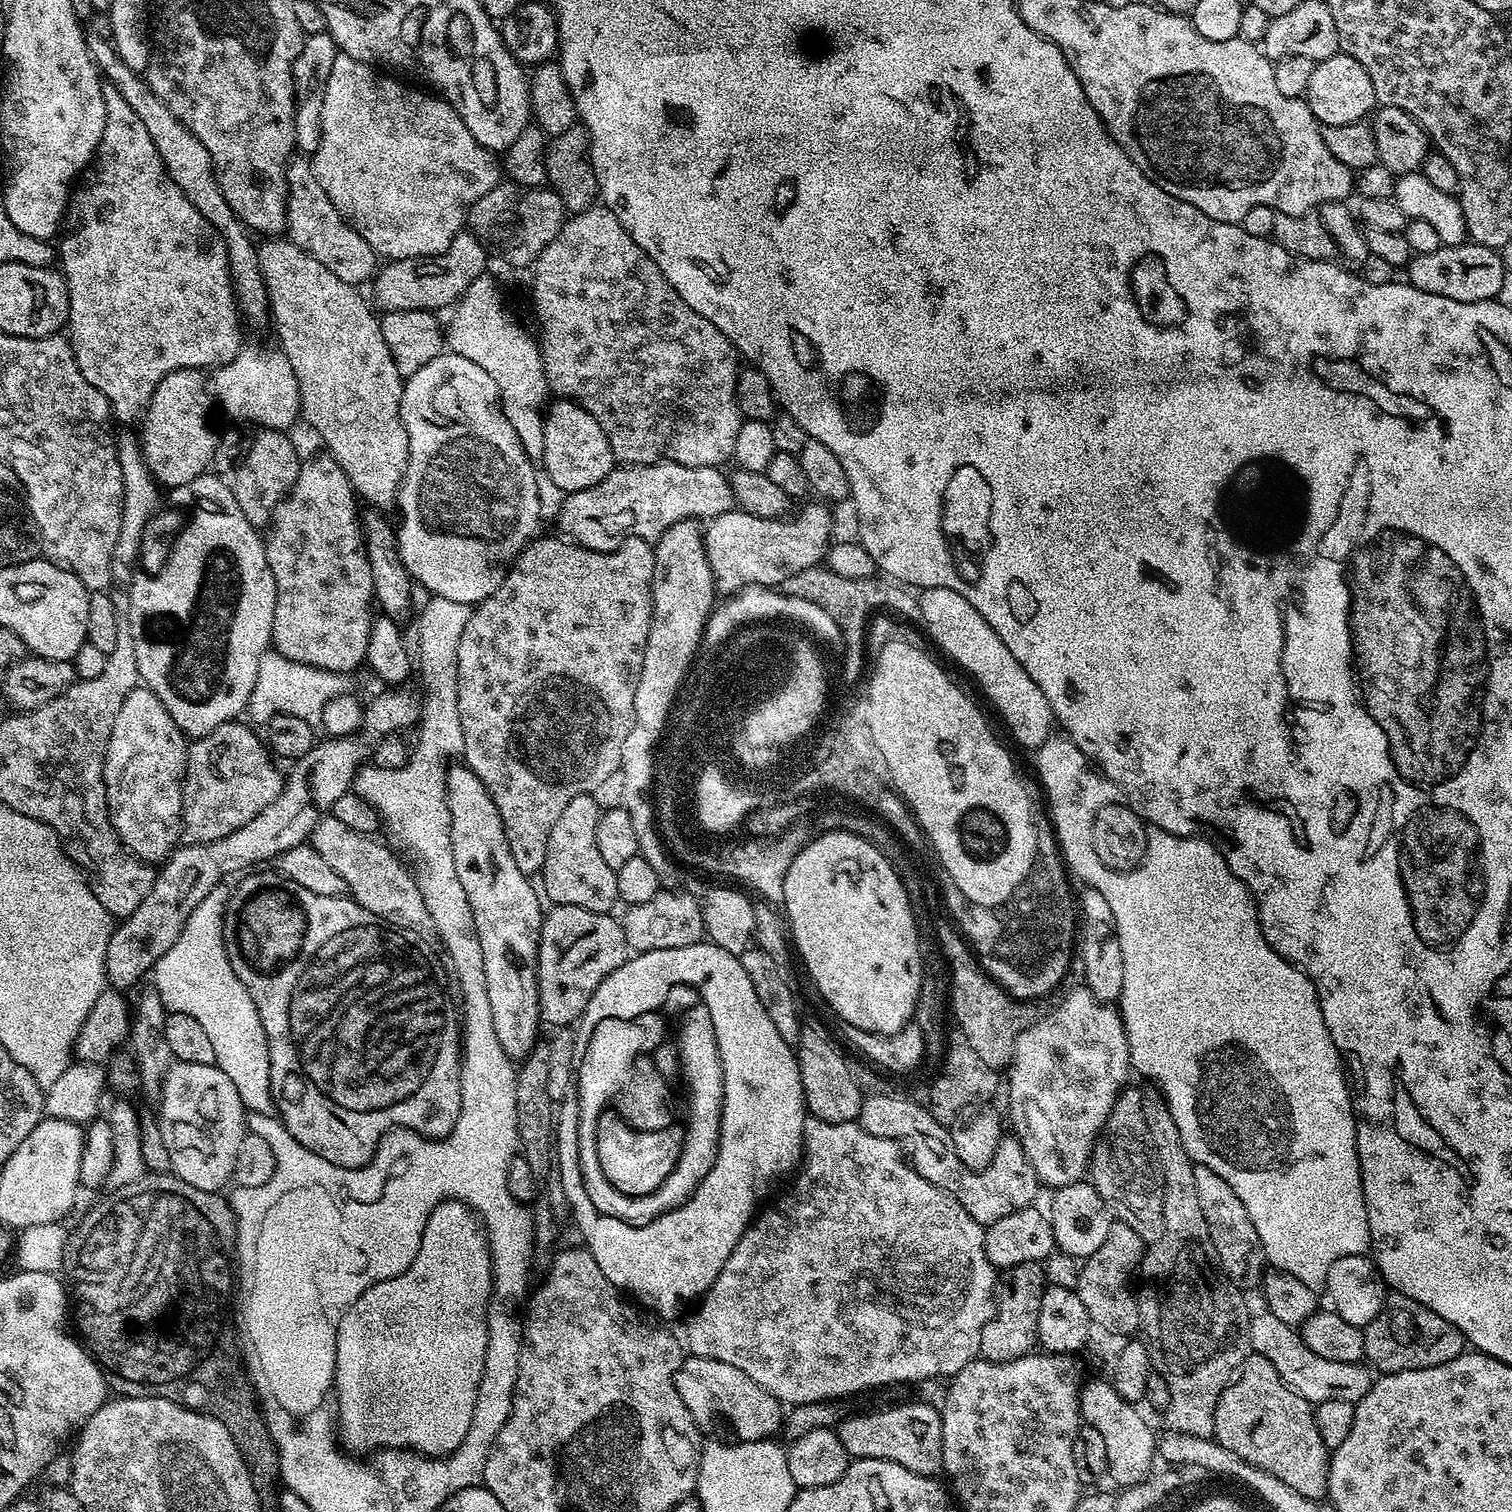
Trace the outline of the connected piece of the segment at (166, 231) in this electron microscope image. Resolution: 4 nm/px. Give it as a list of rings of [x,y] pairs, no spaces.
[[[108,86],[104,90],[104,101],[106,102],[106,126],[102,130],[102,138],[98,142],[92,163],[80,173],[71,189],[62,221],[62,231],[58,236],[58,241],[60,240],[58,264],[60,260],[59,267],[68,284],[66,335],[69,344],[72,345],[74,358],[78,362],[78,370],[82,370],[82,378],[86,378],[86,382],[90,382],[90,386],[94,386],[94,390],[98,390],[108,400],[108,407],[113,417],[117,416],[124,424],[134,423],[135,425],[148,409],[148,403],[158,382],[162,382],[166,374],[183,368],[215,370],[224,364],[234,362],[234,358],[240,353],[242,347],[242,341],[240,341],[242,317],[236,307],[236,296],[232,293],[232,275],[228,269],[226,246],[216,233],[215,226],[206,218],[202,218],[202,214],[198,214],[198,210],[190,206],[186,194],[182,194],[182,190],[174,186],[174,182],[168,177],[168,171],[164,169],[158,150],[154,150],[154,142],[150,142],[150,134],[146,131],[146,126],[142,126],[138,114],[130,110],[126,98],[122,98],[122,94],[118,94],[116,88]]]

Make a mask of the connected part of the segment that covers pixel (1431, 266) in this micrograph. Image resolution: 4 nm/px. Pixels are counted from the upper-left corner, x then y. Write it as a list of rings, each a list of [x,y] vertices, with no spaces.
[[[1465,242],[1463,244],[1445,244],[1430,254],[1415,254],[1406,265],[1407,283],[1418,290],[1426,290],[1426,294],[1438,294],[1442,298],[1454,298],[1454,302],[1486,302],[1497,299],[1502,290],[1504,263],[1499,251],[1481,244]]]

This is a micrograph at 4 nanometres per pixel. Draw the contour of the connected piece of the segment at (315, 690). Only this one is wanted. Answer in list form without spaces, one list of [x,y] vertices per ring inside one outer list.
[[[274,650],[264,652],[258,662],[258,678],[254,682],[254,690],[248,699],[247,719],[257,720],[260,726],[264,726],[272,716],[294,714],[298,718],[306,718],[308,724],[315,725],[326,702],[349,691],[348,684],[344,680],[347,679],[341,673],[327,672],[321,668],[306,666],[302,662],[290,662],[290,658]]]

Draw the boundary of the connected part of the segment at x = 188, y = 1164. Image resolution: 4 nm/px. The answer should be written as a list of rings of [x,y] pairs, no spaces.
[[[173,1063],[165,1076],[164,1089],[161,1091],[162,1102],[158,1111],[160,1118],[160,1140],[164,1143],[164,1152],[168,1155],[171,1171],[182,1182],[190,1182],[190,1186],[198,1186],[198,1190],[220,1192],[224,1183],[232,1180],[234,1158],[238,1158],[238,1145],[246,1135],[246,1109],[242,1098],[238,1098],[238,1090],[234,1090],[234,1082],[222,1074],[215,1064],[182,1064]]]

